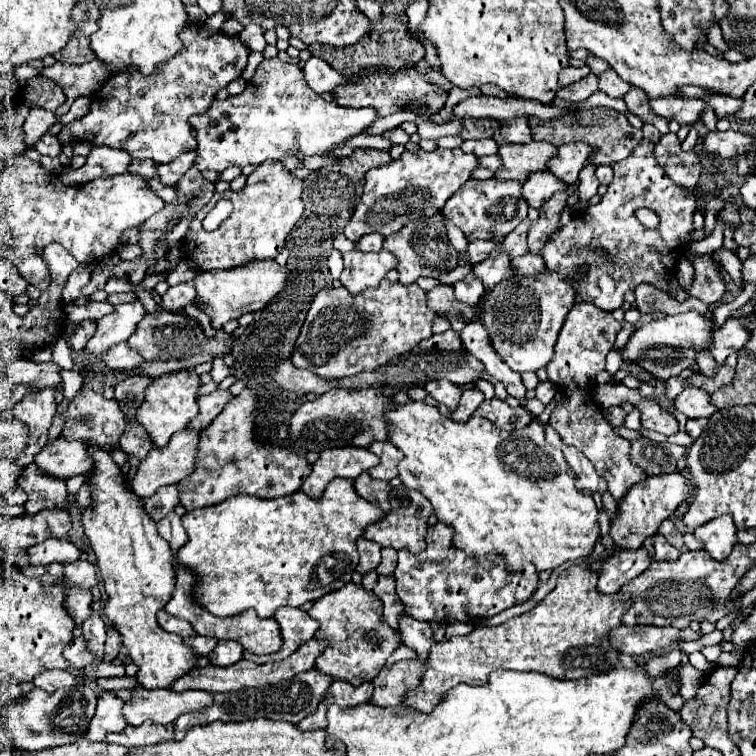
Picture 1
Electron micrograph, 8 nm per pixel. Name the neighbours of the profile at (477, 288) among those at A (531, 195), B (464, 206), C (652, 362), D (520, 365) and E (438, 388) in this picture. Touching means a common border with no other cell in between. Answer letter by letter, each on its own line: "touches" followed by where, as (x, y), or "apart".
A: apart
B: apart
C: apart
D: touches (466, 302)
E: apart

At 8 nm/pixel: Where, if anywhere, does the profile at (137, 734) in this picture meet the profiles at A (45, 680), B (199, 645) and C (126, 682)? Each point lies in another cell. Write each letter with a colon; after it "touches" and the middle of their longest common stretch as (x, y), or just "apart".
A: apart
B: apart
C: apart

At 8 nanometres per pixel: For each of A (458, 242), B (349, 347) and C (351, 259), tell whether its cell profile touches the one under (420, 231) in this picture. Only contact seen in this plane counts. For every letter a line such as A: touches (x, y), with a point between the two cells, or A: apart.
A: touches (447, 234)
B: touches (406, 284)
C: touches (393, 255)

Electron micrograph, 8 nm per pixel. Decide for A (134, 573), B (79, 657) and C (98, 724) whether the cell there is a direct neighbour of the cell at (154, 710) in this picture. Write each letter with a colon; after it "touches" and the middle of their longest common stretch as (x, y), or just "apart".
A: touches (153, 689)
B: apart
C: touches (122, 715)

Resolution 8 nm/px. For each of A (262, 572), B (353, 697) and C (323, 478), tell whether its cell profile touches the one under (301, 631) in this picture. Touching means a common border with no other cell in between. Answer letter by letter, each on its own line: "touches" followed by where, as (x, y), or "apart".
A: touches (284, 606)
B: apart
C: apart

